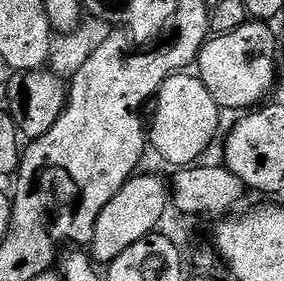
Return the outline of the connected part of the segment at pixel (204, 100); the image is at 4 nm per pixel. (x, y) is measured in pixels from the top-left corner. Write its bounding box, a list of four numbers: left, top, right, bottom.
[151,72,222,168]

